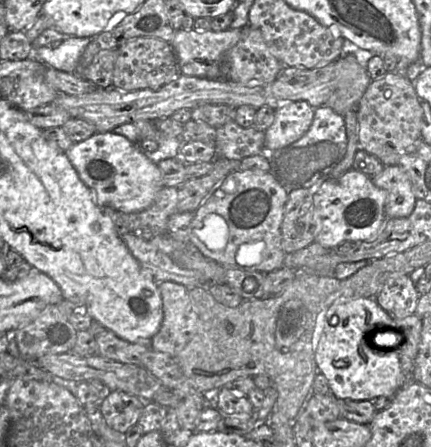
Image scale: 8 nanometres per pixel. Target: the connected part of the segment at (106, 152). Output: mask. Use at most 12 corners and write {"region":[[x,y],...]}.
{"region":[[112,131],[65,154],[101,208],[140,212],[159,166]]}

